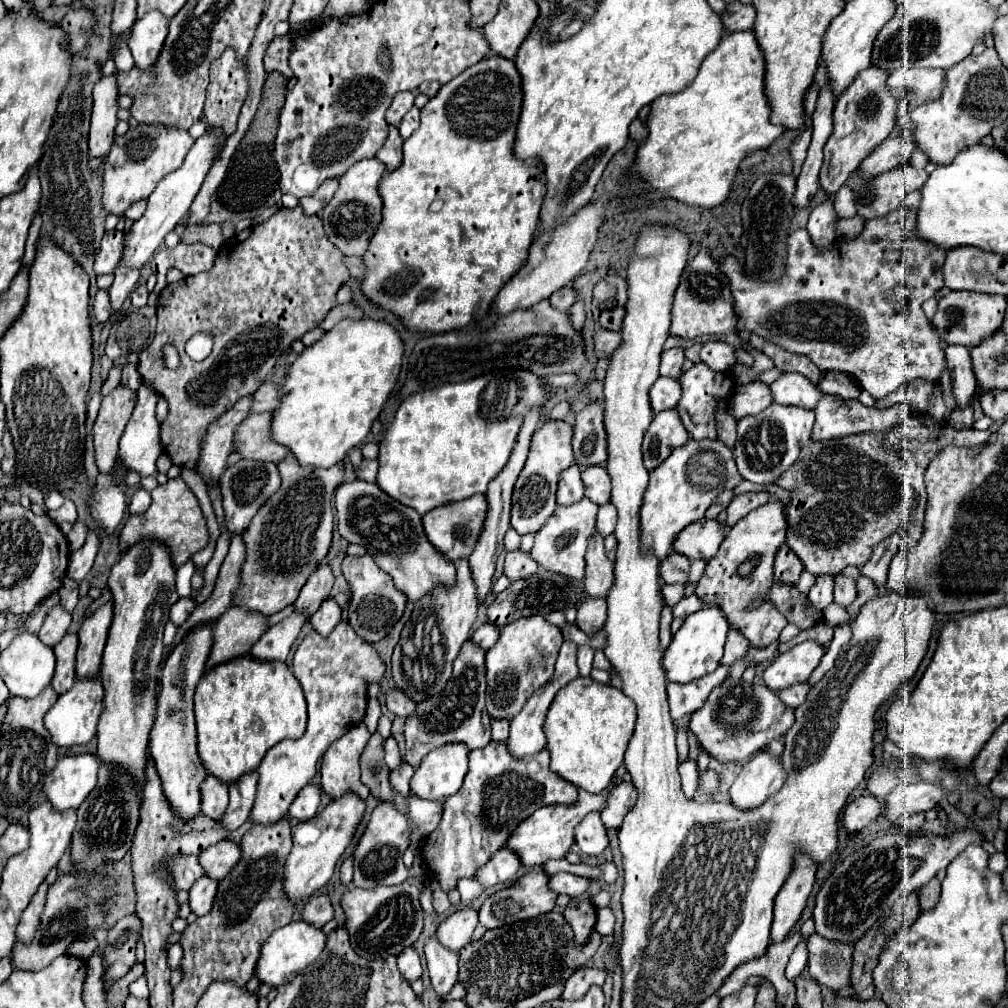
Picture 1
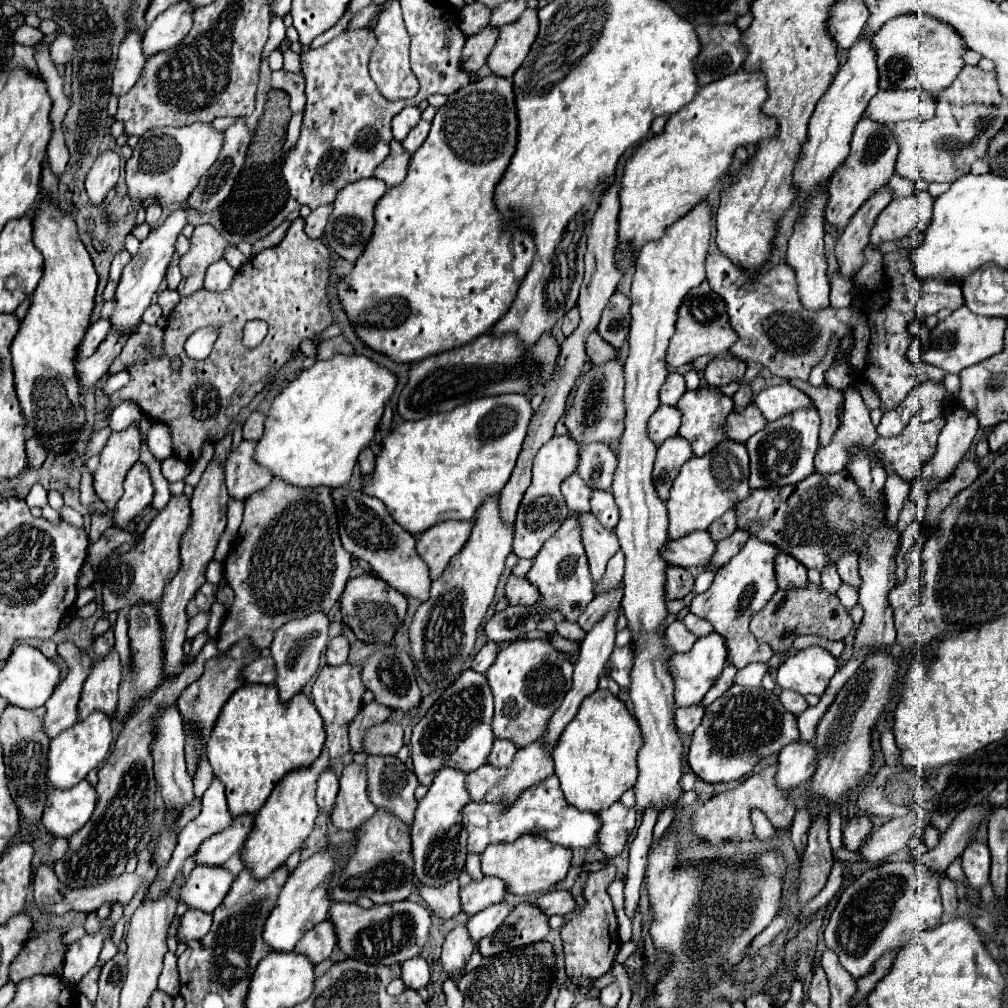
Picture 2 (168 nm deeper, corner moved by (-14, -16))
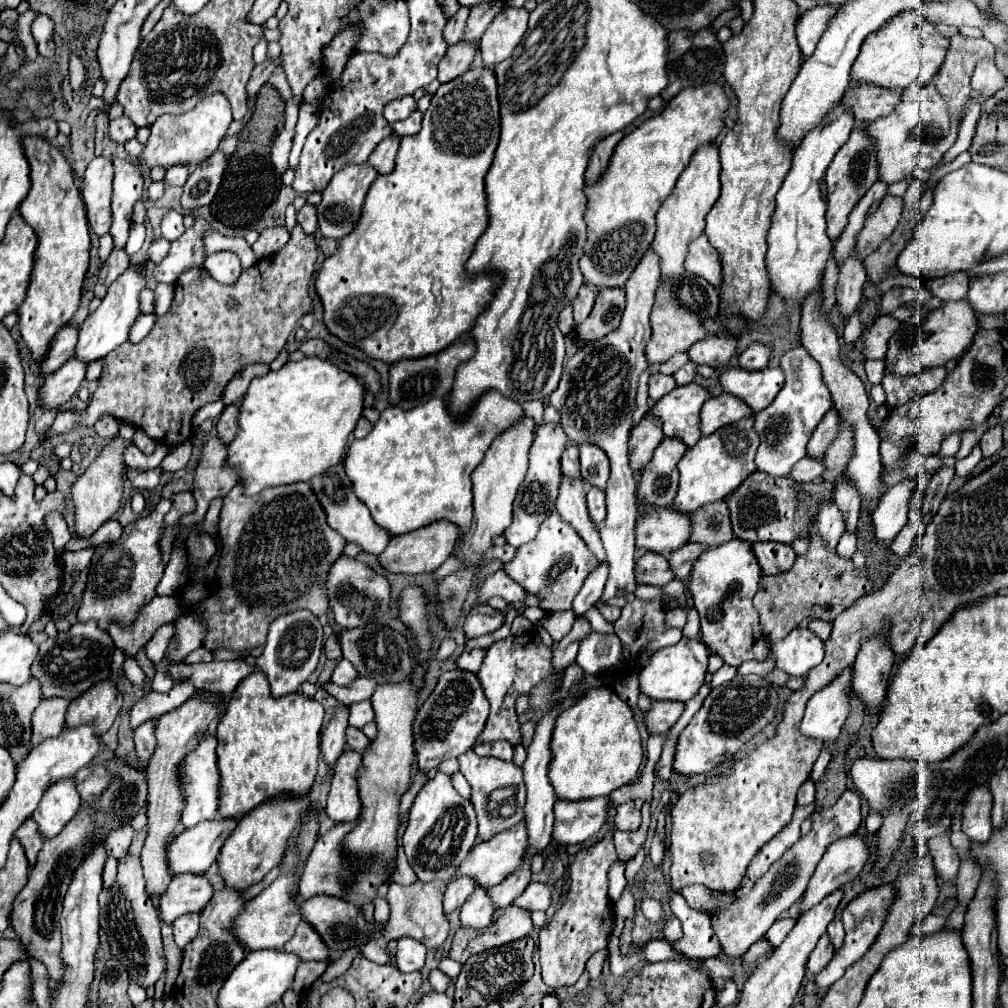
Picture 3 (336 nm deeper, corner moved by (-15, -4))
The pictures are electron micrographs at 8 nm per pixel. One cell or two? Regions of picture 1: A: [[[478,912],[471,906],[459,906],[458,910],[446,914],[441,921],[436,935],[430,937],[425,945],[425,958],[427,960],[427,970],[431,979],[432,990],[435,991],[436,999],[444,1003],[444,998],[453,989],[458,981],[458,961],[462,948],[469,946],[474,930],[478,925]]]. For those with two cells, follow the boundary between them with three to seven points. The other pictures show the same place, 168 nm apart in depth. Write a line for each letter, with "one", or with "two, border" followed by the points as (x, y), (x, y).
A: two, border (436, 935), (436, 939), (442, 945), (458, 954)

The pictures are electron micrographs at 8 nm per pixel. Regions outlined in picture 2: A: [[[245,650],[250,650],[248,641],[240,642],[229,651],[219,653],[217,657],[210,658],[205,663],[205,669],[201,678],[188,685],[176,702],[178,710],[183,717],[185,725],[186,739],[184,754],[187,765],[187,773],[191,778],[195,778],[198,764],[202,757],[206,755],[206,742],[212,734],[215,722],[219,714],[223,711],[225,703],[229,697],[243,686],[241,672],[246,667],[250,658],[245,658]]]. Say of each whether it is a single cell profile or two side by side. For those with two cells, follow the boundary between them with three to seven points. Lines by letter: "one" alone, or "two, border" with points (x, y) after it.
A: one

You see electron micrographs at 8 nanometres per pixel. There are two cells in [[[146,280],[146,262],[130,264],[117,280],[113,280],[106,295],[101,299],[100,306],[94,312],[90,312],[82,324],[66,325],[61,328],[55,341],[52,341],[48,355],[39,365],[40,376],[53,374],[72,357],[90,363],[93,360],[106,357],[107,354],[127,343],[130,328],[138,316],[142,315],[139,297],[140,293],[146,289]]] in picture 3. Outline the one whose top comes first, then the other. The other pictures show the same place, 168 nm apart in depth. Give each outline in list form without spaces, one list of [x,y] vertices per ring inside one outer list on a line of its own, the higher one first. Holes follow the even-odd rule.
[[[146,262],[130,264],[117,280],[113,280],[97,310],[90,312],[86,320],[79,325],[78,344],[73,357],[90,363],[106,357],[107,354],[127,343],[130,328],[138,316],[142,315],[139,297],[146,289],[146,280]]]
[[[66,325],[56,335],[52,341],[48,355],[43,363],[39,365],[40,376],[53,374],[58,371],[66,361],[72,359],[73,353],[78,344],[79,325]]]

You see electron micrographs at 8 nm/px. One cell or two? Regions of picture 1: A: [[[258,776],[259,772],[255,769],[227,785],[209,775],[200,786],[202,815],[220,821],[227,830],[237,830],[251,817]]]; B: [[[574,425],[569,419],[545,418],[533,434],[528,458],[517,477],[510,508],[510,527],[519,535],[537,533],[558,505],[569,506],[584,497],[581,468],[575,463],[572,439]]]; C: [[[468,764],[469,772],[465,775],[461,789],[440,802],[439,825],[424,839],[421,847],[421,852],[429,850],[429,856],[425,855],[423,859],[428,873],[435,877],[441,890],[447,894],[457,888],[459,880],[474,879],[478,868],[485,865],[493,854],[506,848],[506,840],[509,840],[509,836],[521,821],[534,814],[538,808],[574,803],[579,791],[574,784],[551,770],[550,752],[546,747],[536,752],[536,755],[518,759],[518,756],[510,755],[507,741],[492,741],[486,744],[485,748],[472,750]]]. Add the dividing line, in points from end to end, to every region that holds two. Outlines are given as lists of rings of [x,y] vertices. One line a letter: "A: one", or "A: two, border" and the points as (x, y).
A: two, border (228, 785), (228, 803), (220, 817), (220, 821)
B: two, border (573, 464), (558, 476), (555, 493), (555, 500), (558, 504)
C: one

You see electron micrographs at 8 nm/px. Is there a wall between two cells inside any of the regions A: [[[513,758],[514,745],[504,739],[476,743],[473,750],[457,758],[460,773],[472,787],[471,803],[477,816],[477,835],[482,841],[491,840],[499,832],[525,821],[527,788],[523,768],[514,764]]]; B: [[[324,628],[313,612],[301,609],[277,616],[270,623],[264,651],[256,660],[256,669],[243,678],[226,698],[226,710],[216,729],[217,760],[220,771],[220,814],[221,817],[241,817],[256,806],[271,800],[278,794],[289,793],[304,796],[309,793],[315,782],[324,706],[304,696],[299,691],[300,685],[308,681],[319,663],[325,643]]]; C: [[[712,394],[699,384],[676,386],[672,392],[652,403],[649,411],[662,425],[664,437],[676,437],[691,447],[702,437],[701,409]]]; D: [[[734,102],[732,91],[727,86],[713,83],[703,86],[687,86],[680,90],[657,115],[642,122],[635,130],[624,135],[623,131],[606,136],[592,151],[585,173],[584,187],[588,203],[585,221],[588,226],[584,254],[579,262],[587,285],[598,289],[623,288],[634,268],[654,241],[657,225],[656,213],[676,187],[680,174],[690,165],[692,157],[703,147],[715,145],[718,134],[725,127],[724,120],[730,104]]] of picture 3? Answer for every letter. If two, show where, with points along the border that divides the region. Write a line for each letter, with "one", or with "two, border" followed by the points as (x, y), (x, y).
A: two, border (472, 751), (480, 756), (493, 756), (511, 761)
B: two, border (256, 669), (267, 678), (270, 691), (276, 697), (292, 691), (298, 691)
C: one
D: two, border (624, 135), (615, 145), (606, 172), (593, 185), (586, 183)

